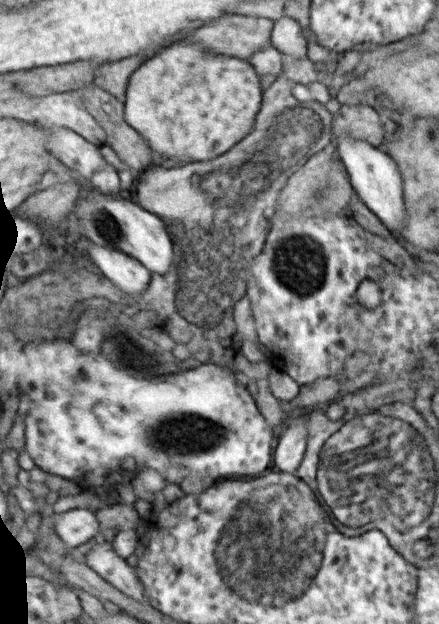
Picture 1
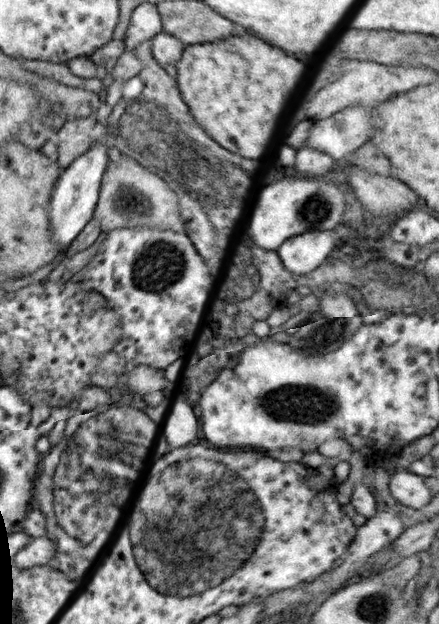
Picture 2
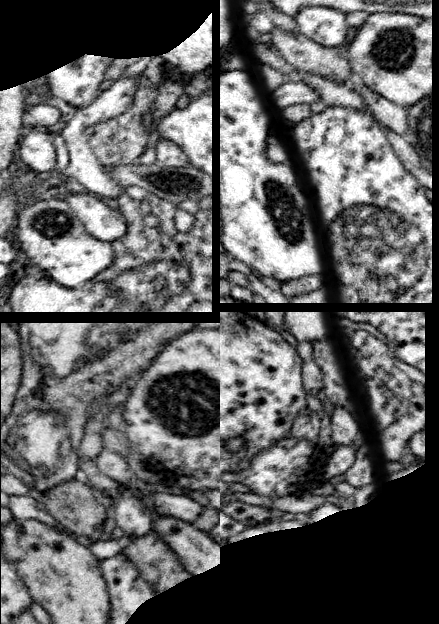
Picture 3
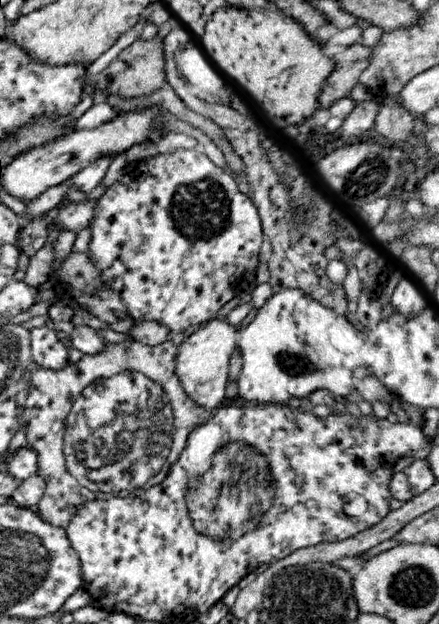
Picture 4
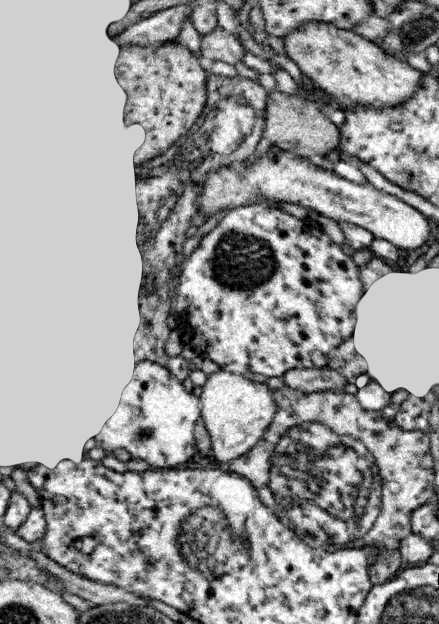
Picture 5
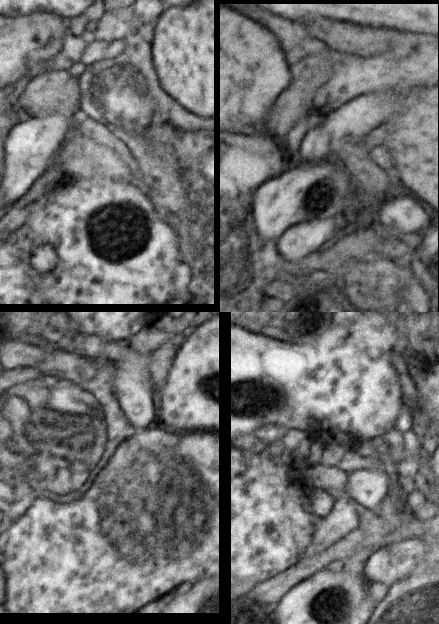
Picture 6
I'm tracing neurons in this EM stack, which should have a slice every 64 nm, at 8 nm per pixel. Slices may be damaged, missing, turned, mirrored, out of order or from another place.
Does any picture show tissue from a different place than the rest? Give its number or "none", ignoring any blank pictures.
none

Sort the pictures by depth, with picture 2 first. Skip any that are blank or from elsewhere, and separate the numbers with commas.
2, 1, 6, 3, 4, 5

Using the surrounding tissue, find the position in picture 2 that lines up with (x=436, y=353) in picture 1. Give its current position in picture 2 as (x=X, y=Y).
(x=28, y=365)

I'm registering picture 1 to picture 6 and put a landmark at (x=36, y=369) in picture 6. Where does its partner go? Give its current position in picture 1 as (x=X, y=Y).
(x=382, y=407)

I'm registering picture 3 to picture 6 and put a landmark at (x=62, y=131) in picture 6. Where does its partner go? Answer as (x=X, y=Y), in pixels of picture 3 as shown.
(x=106, y=487)

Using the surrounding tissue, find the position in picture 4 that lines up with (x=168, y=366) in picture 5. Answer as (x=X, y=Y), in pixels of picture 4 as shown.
(x=267, y=295)

